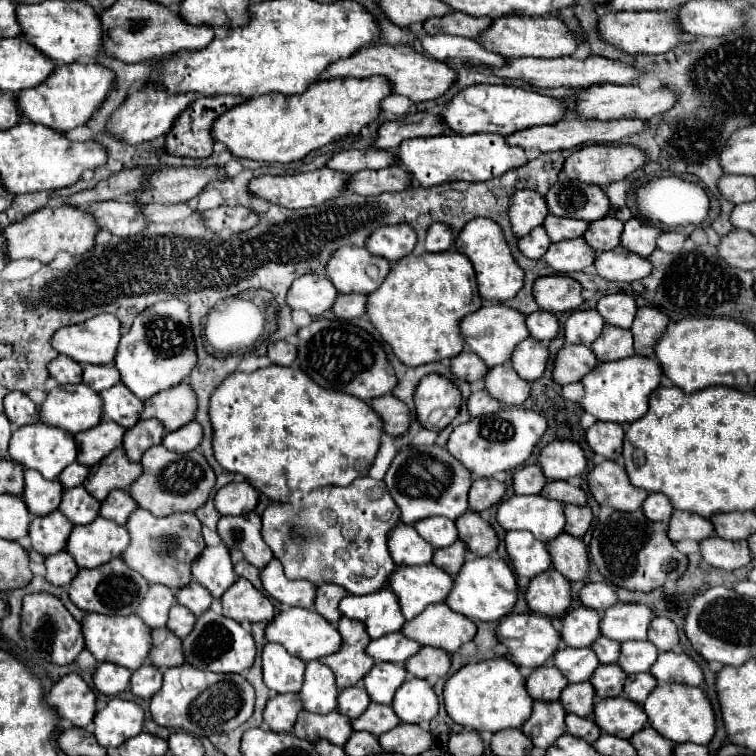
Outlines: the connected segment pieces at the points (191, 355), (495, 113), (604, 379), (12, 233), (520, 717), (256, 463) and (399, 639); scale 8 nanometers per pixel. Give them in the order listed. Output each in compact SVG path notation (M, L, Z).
M179 299L159 301L139 313L131 329L121 337L115 367L121 373L121 381L141 399L147 401L159 391L171 389L189 377L197 365L195 337L189 321L189 305Z
M473 85L461 89L449 103L447 109L439 115L441 121L461 135L471 133L499 133L503 137L531 125L557 123L567 111L567 103L551 97L543 97L533 91L525 91L509 85Z
M633 355L621 361L599 363L587 377L583 377L585 397L581 399L581 407L595 415L599 421L615 421L615 423L631 423L645 415L649 395L659 387L663 377L663 369L657 359Z
M53 205L39 209L31 215L27 215L21 223L11 223L3 229L5 237L5 253L9 261L15 259L37 259L43 265L49 265L55 271L63 271L71 265L71 261L79 255L87 255L87 249L93 247L93 239L97 235L95 221L83 213L81 209L75 209L71 205Z
M495 657L461 667L445 683L443 697L449 717L455 723L475 731L497 733L503 729L519 729L533 711L533 697L527 693L525 677L507 657Z
M269 365L253 373L235 371L213 391L209 415L215 429L215 459L227 471L241 473L271 501L281 503L295 503L315 487L347 487L357 477L365 477L377 457L383 435L383 419L371 409L369 403L343 391L319 387L305 371L299 371L297 365Z
M401 631L389 633L381 639L375 639L369 643L367 653L375 661L393 661L393 663L405 663L409 657L413 657L421 645L409 637L405 637Z

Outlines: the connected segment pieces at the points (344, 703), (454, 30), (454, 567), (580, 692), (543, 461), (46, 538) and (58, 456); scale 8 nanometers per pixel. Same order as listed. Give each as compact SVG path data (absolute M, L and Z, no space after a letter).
M355 685L355 687L347 687L341 691L337 709L339 709L339 713L345 713L351 719L355 719L369 707L369 703L371 703L371 699L369 699L365 687Z
M451 11L443 17L429 17L423 21L423 29L429 35L435 33L449 33L449 35L465 35L465 37L477 37L491 19L487 17L473 17L473 15L463 15L461 11Z
M455 541L453 545L435 551L433 565L437 565L439 569L443 569L451 575L457 575L465 563L465 557L467 557L467 545L463 541Z
M571 683L561 693L561 703L567 713L591 717L595 707L595 687L591 683Z
M553 441L543 447L539 465L543 467L543 473L547 473L549 481L557 481L583 475L587 469L587 457L585 451L573 441Z
M53 511L51 515L35 517L31 521L29 535L31 535L33 547L41 555L53 555L65 549L71 529L73 529L73 523L61 511Z
M39 421L39 423L31 423L27 427L19 427L13 431L13 437L9 443L9 455L13 461L21 463L25 469L39 471L45 479L57 479L61 471L77 459L77 443L75 443L73 433Z

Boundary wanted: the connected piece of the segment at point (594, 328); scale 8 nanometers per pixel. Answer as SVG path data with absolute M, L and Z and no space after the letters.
M575 311L565 321L565 341L591 345L601 335L603 327L605 319L599 315L599 311Z

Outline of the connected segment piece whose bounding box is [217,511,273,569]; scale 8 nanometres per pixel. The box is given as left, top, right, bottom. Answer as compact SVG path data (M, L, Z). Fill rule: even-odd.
M253 511L237 517L221 517L217 533L231 551L241 551L243 559L247 559L257 569L263 569L273 559L269 545L261 537L261 517Z

